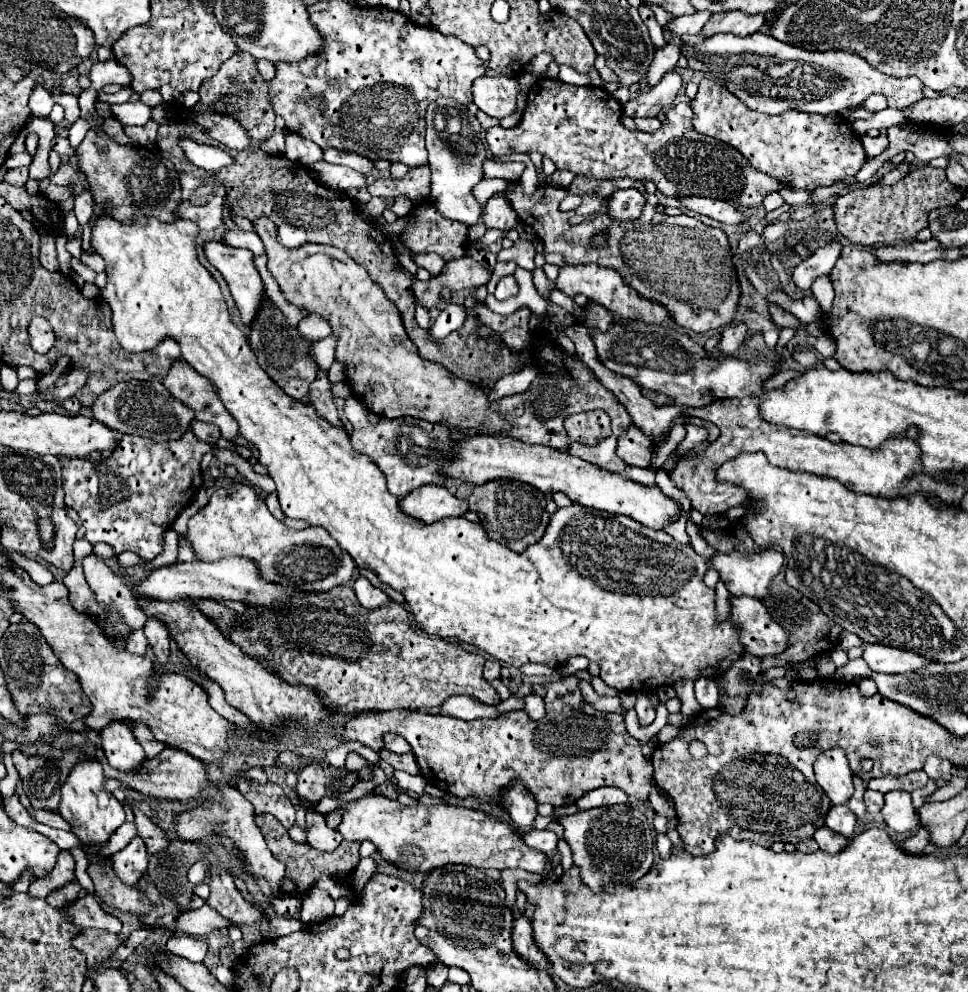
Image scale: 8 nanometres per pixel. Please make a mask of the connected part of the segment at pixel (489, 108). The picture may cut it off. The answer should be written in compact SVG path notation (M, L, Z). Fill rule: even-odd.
M481 76L479 80L473 82L473 96L477 108L493 118L505 118L515 112L519 90L521 90L519 78Z

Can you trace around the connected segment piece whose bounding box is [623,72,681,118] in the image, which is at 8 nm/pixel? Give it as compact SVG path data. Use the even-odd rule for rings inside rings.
M667 72L657 86L639 94L623 106L623 114L631 118L655 118L659 112L673 106L673 100L681 88L681 76Z

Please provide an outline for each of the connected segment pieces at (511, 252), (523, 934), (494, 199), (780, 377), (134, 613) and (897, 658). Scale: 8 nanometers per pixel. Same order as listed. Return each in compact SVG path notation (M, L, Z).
M521 238L521 240L517 240L509 250L501 250L501 252L497 254L497 260L499 260L499 262L509 262L509 260L513 260L513 262L517 262L521 268L525 268L525 270L533 270L533 268L535 268L533 256L535 256L535 246L533 246L529 240Z
M513 906L513 914L515 914L515 924L513 924L513 948L515 948L515 952L521 958L539 966L541 970L549 970L551 964L547 964L545 954L541 954L541 950L537 948L537 942L533 940L531 918L527 918L523 912L519 912L517 906Z
M493 194L487 200L487 206L483 210L483 224L487 228L499 228L499 230L511 230L515 228L515 224L519 222L519 216L515 214L511 202L507 200L507 196Z
M781 370L768 380L766 380L762 387L764 391L770 391L773 389L782 388L788 380L793 377L799 376L801 372L794 371L794 370Z
M95 554L87 556L83 560L85 568L85 578L91 590L95 592L99 604L109 606L109 608L119 608L121 616L125 618L125 624L131 632L143 630L147 622L147 614L139 606L139 598L133 594L129 586L121 582L121 578L107 568L107 564L97 558Z
M865 644L863 658L875 672L883 672L883 674L909 674L909 672L917 672L923 666L933 664L933 660L919 656L911 650L901 650L883 644Z

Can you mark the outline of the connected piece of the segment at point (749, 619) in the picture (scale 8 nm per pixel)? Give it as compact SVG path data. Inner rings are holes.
M731 598L731 616L741 626L741 638L749 654L779 656L789 646L789 632L771 616L769 608L751 598Z

